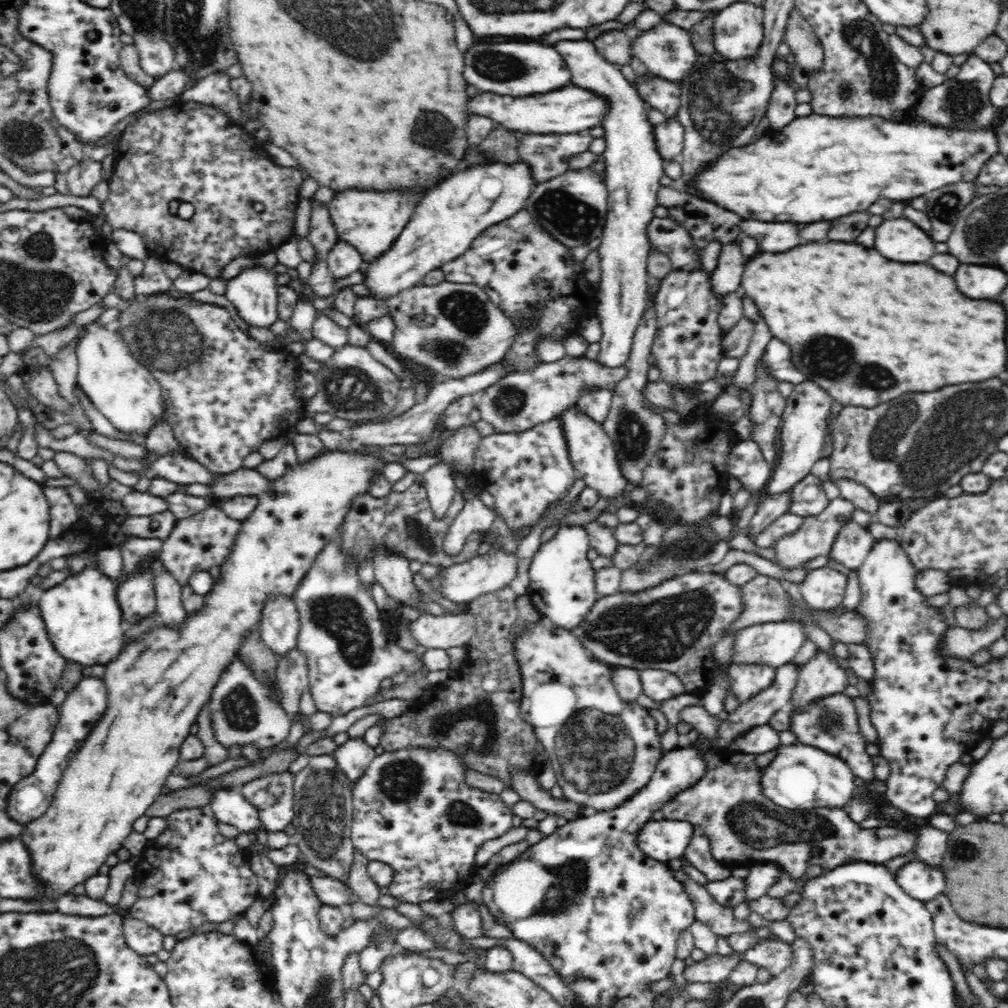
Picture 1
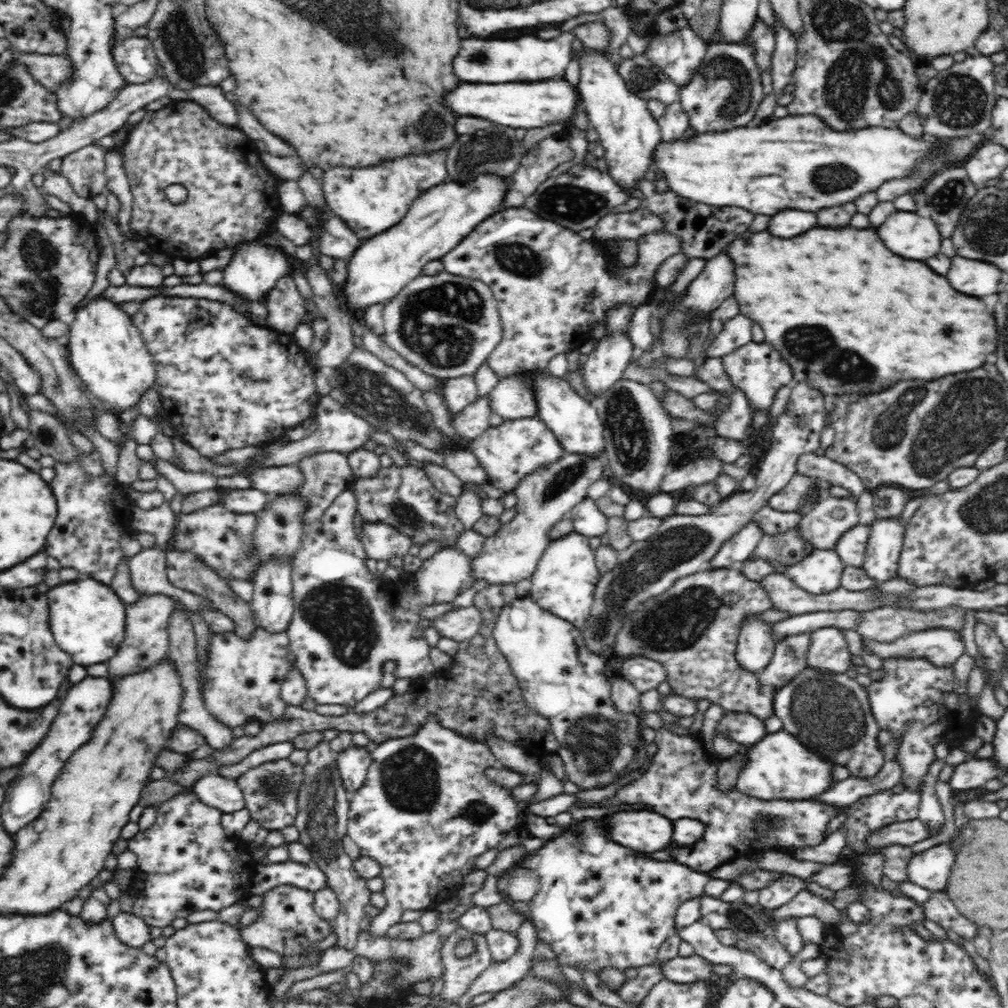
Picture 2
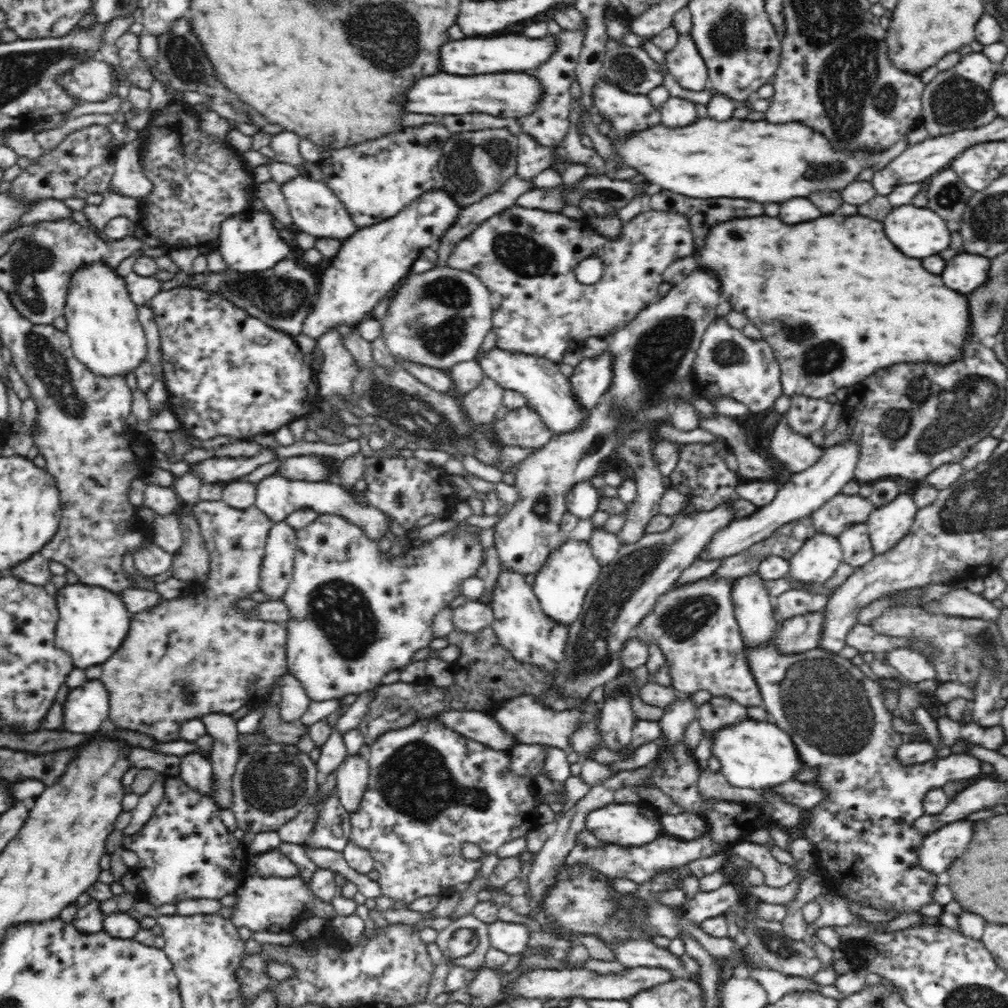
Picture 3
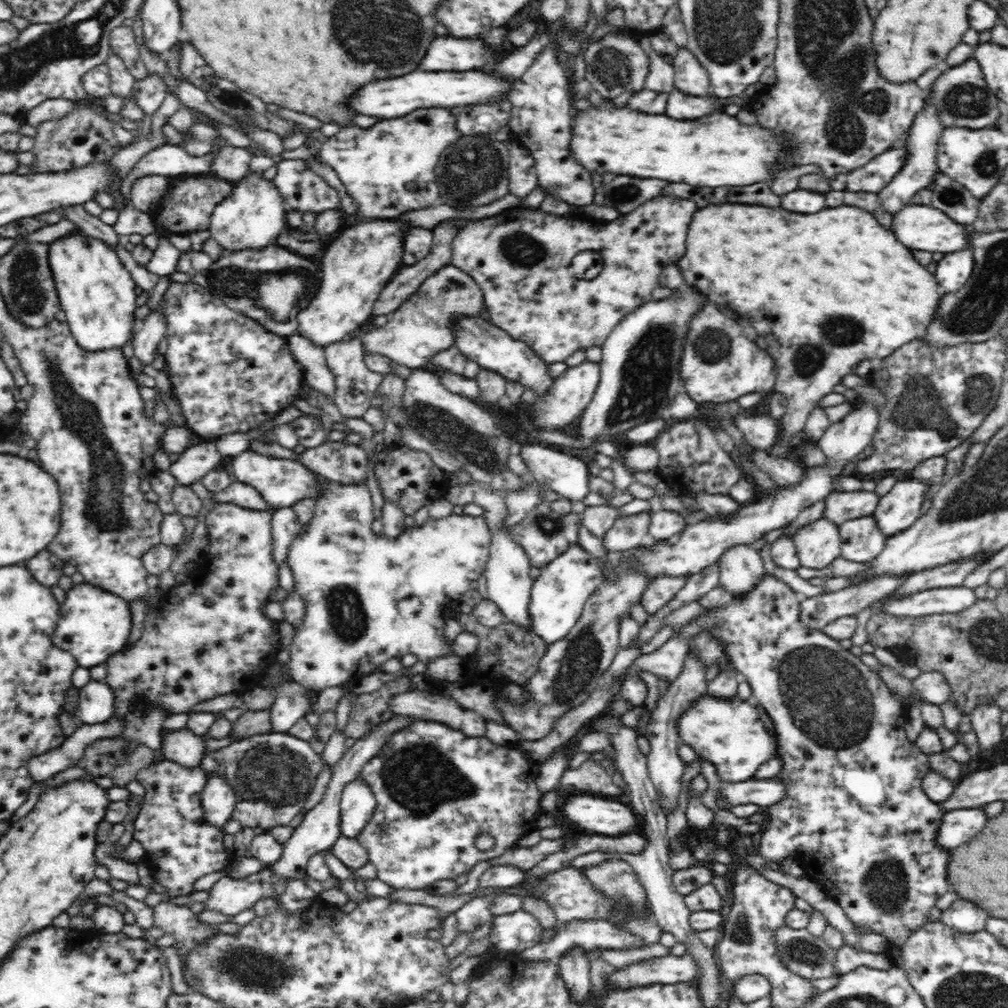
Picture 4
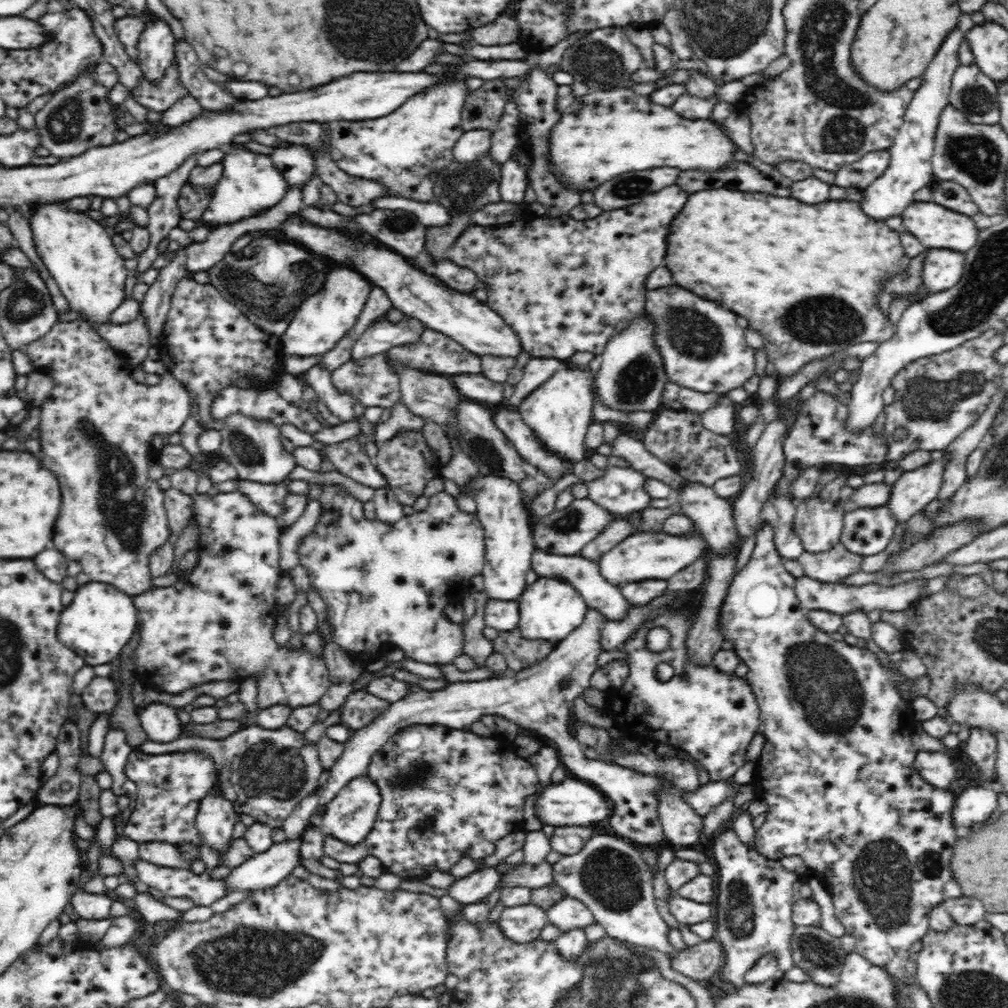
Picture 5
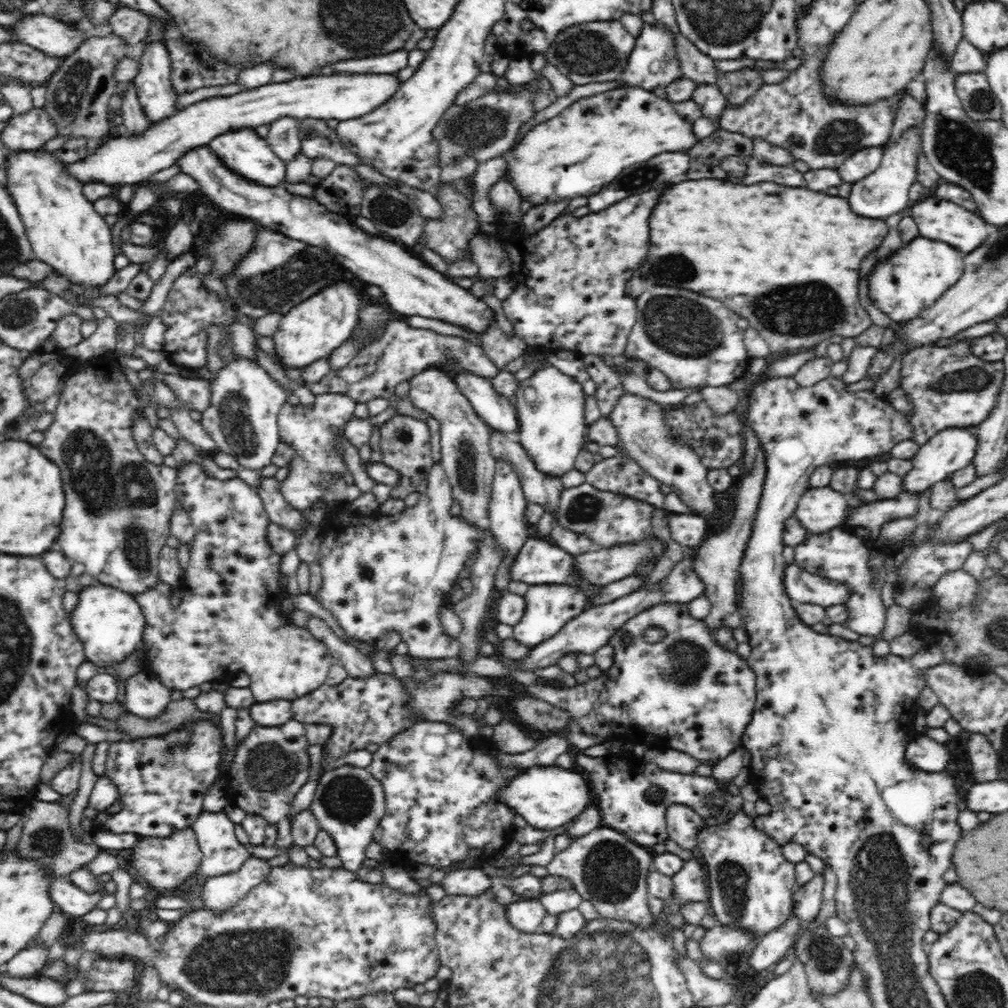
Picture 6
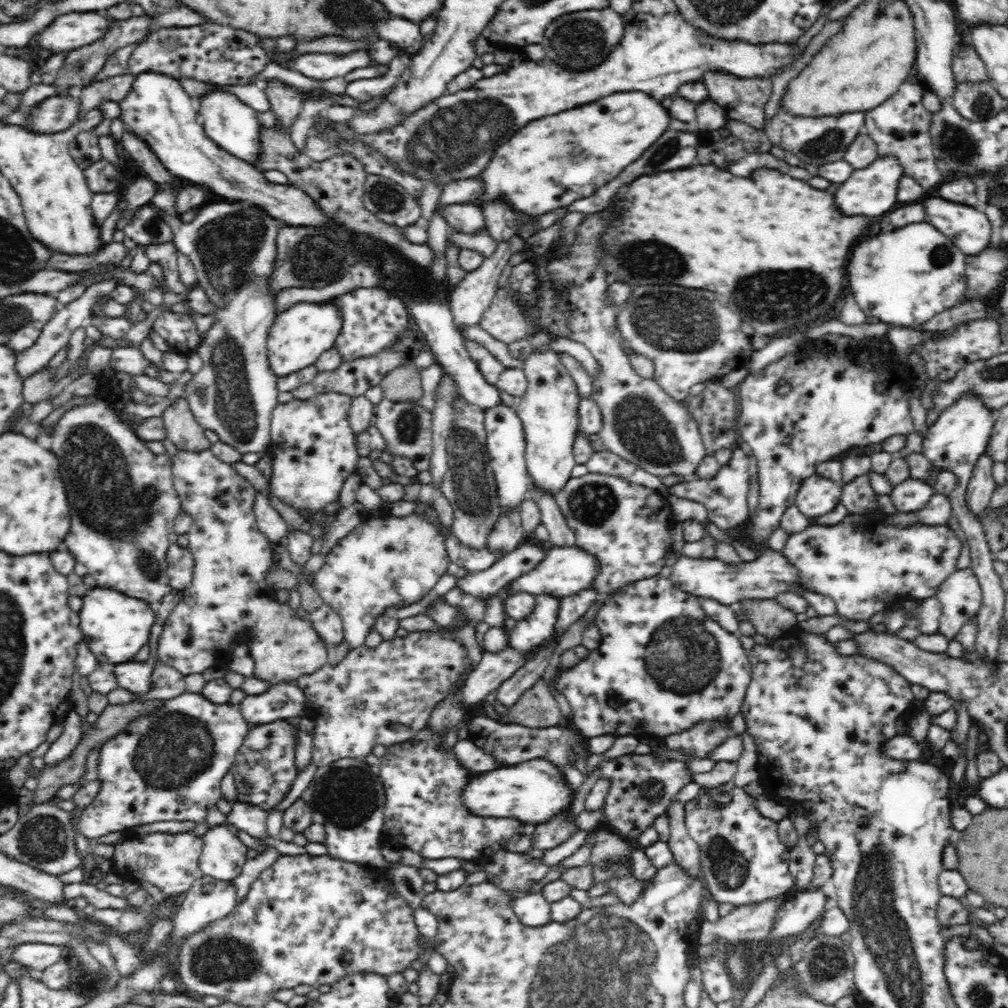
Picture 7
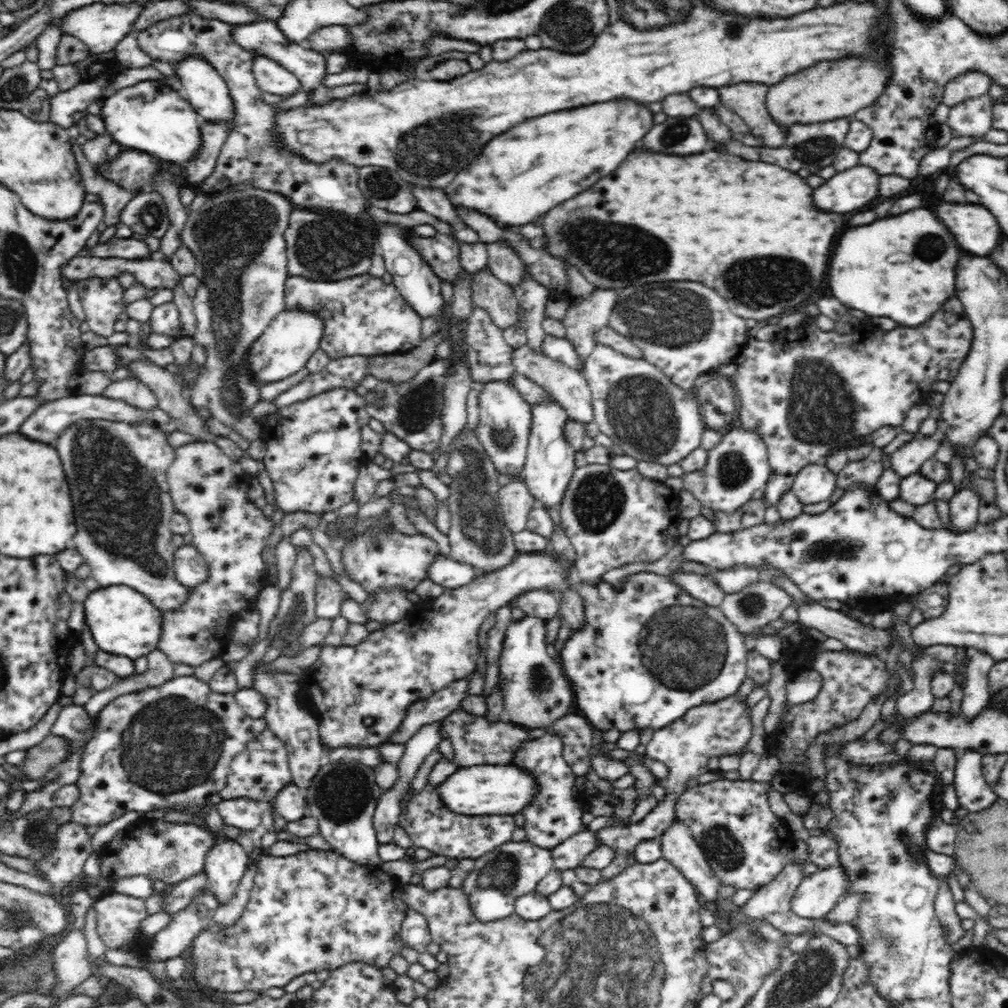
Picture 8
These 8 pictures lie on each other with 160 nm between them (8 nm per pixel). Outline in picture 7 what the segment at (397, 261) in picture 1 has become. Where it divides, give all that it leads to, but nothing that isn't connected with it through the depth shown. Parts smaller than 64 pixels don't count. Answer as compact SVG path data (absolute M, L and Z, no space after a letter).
M332 301L300 302L279 314L267 336L268 362L277 377L314 365L318 356L334 347L342 328L342 311Z

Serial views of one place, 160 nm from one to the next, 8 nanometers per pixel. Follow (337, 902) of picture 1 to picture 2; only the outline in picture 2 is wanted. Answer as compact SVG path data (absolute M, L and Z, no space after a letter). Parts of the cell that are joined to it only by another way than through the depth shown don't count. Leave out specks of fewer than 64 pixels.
M289 859L271 865L256 863L252 874L251 894L256 896L278 885L294 885L314 893L326 888L328 884L326 873L318 867Z

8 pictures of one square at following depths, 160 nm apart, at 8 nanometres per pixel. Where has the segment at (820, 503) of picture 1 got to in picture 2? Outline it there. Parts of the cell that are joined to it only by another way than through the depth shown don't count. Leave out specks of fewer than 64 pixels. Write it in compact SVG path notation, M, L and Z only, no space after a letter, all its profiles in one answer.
M796 473L782 491L778 491L773 498L769 499L768 506L779 512L798 513L803 508L807 497L814 497L817 494L816 486L815 478Z

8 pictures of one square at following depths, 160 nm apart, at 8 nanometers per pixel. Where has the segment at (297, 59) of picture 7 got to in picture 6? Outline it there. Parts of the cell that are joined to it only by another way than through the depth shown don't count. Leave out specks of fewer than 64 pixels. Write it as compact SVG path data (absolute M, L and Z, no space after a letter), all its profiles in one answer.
M398 50L383 56L344 60L332 66L332 72L354 72L354 74L390 74L395 75L408 66L408 50Z

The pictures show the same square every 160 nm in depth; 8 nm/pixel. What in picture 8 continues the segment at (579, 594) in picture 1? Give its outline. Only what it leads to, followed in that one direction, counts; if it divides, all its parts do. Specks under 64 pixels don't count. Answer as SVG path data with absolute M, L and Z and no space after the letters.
M526 615L522 620L513 620L508 624L502 652L500 652L500 676L498 677L502 680L500 694L502 696L504 719L518 725L519 728L552 730L558 720L575 712L572 683L565 674L560 656L552 659L546 653L546 624L547 622L543 618L530 615Z

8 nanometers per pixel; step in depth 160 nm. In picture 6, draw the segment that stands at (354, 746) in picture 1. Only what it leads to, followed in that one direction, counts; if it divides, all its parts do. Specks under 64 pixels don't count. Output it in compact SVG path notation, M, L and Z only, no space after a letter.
M342 766L333 770L330 770L330 768L323 769L318 780L316 796L314 796L314 800L312 800L308 809L318 819L321 830L325 830L334 839L336 856L340 856L342 866L346 870L356 873L361 868L362 861L366 858L366 846L373 841L373 832L377 829L378 823L385 813L385 792L382 783L373 778L368 768Z

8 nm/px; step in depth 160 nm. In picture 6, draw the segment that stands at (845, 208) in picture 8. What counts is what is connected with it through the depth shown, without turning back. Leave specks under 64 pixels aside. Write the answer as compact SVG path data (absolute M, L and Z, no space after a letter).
M922 126L905 130L900 140L888 148L883 149L883 158L880 166L866 178L852 183L850 190L850 206L856 214L866 218L885 219L891 214L896 214L904 208L908 208L908 192L910 186L917 182L916 164L918 157L923 152Z

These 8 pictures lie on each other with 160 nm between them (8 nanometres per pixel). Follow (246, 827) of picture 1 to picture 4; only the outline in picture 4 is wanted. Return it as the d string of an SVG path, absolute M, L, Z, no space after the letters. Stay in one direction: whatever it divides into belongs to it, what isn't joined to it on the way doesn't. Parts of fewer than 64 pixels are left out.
M190 729L168 732L162 736L160 732L160 749L166 759L182 764L186 769L201 767L202 760L208 752L206 743L201 736L194 734Z

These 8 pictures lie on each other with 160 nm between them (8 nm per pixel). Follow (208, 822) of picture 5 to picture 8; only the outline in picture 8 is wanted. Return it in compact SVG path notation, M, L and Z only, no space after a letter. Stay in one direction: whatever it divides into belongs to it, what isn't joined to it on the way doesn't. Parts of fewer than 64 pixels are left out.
M234 839L216 840L205 858L203 870L218 904L234 896L248 863L248 853Z

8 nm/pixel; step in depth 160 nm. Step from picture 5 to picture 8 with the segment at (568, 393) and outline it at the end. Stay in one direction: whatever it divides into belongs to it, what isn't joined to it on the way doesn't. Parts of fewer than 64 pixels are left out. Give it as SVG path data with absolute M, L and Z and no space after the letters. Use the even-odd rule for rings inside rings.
M528 269L525 270L524 282L513 288L514 296L519 302L519 308L525 312L525 319L521 325L527 334L527 345L538 354L542 354L544 342L544 329L542 320L546 318L546 301L551 292L536 283ZM549 394L547 401L532 405L532 413L533 420L529 434L527 456L520 473L522 473L526 487L538 501L539 506L559 510L563 502L562 498L566 494L566 488L569 486L576 469L574 465L576 451L564 436L563 426L566 426L566 422L570 418L566 409L558 405Z

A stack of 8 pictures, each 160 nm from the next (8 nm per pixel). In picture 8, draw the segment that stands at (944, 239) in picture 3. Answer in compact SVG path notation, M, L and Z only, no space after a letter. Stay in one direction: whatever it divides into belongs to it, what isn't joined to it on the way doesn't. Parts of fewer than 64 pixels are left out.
M940 204L936 206L938 218L946 222L946 228L954 234L963 251L986 257L1000 242L1003 234L986 208L974 204Z

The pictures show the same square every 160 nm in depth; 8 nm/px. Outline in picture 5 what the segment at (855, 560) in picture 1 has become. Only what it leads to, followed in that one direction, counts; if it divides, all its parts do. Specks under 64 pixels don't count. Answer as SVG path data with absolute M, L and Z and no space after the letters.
M886 505L852 509L844 516L839 542L852 554L874 556L890 544L896 525L897 521Z

